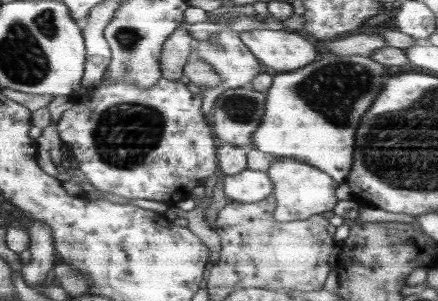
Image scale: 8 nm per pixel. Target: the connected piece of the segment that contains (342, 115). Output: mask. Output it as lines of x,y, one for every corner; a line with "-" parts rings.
328,55
324,59
313,61
300,71
278,73
273,77
267,91
265,117
261,127
253,134
252,148
271,155
308,163
332,177
338,184
343,183
354,164
354,141
362,117
370,110
374,99
388,79
389,67
363,55

